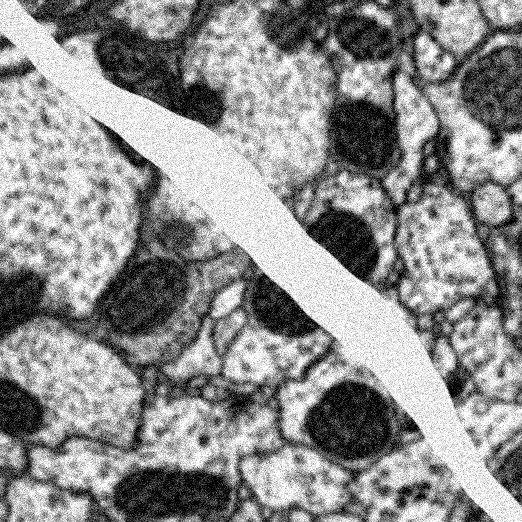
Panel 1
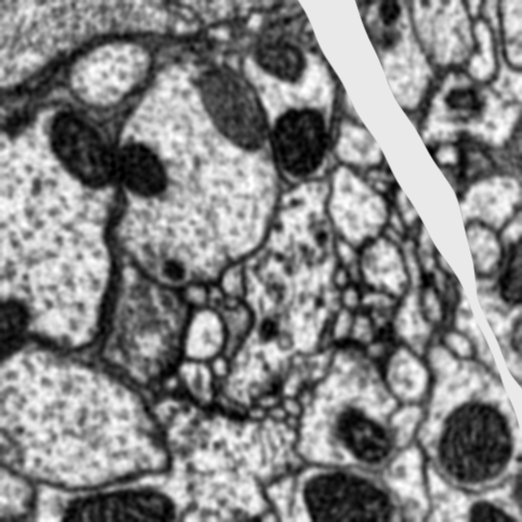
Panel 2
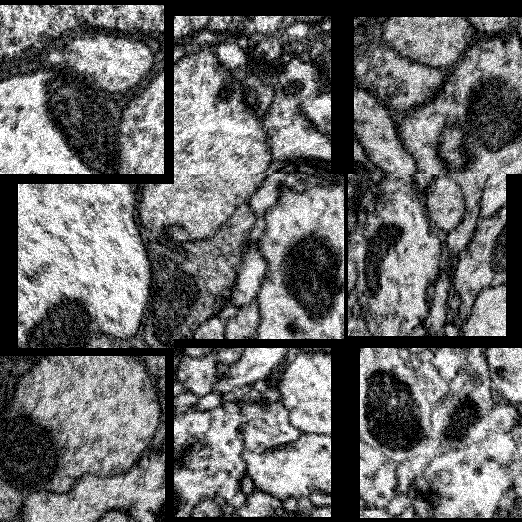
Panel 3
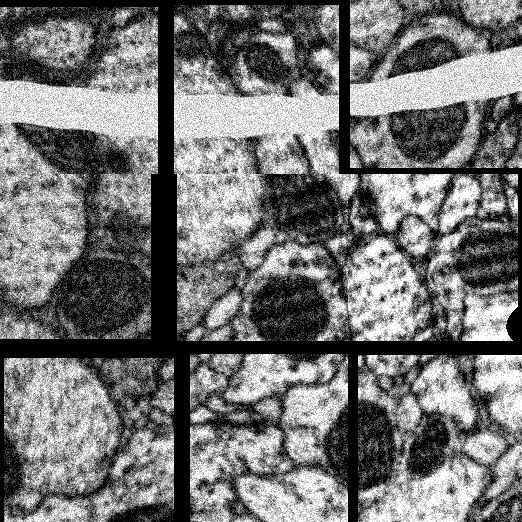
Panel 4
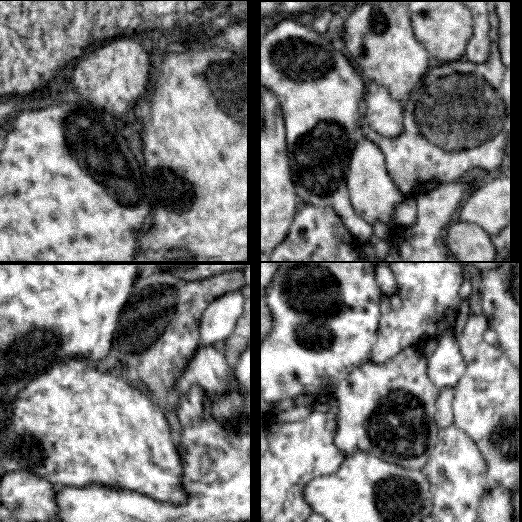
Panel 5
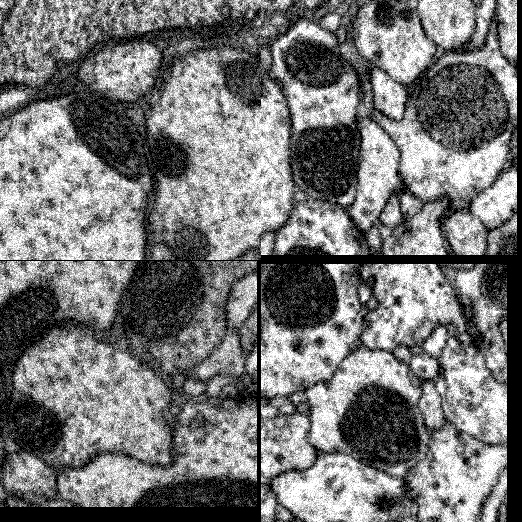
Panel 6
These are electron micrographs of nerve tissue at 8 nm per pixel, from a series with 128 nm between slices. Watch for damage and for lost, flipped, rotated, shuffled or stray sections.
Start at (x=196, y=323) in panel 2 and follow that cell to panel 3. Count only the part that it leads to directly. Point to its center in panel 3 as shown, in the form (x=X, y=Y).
(x=253, y=271)

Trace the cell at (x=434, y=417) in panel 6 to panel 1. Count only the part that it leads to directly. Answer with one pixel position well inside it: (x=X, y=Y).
(x=444, y=362)

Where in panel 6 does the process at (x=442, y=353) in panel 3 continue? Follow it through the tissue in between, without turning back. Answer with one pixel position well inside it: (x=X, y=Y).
(x=471, y=398)

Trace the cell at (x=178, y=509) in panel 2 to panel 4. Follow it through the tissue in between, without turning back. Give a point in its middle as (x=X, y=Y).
(x=161, y=480)

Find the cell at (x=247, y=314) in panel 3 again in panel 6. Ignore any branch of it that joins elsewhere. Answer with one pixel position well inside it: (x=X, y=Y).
(x=251, y=329)

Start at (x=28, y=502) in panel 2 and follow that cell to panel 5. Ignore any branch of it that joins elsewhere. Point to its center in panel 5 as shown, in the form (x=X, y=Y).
(x=29, y=496)

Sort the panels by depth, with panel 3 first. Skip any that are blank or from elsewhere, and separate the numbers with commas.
3, 4, 1, 6, 5, 2

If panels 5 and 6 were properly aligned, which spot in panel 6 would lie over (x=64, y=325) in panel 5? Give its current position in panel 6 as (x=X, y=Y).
(x=66, y=291)

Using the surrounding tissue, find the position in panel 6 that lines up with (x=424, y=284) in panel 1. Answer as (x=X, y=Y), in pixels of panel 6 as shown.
(x=394, y=322)

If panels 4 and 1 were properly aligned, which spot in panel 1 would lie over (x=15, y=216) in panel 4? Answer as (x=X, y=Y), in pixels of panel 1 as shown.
(x=76, y=206)

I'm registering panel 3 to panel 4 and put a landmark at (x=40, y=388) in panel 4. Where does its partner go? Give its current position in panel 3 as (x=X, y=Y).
(x=90, y=390)

